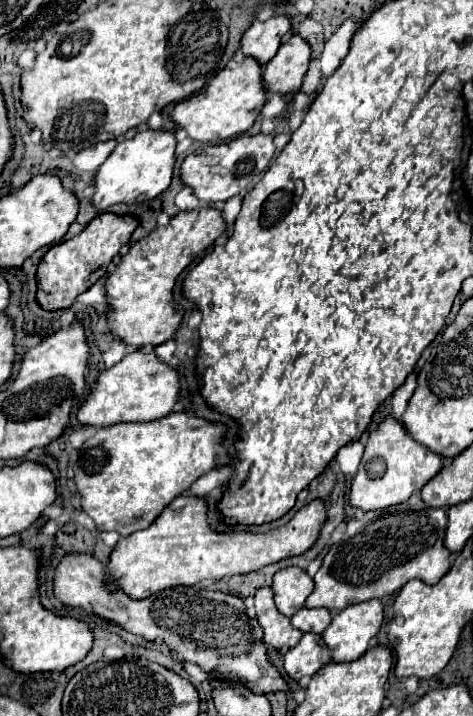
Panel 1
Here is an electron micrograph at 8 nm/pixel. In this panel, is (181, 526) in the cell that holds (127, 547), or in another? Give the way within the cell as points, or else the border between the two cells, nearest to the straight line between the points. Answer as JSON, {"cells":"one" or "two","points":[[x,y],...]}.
{"cells":"one","points":[[174,524]]}

